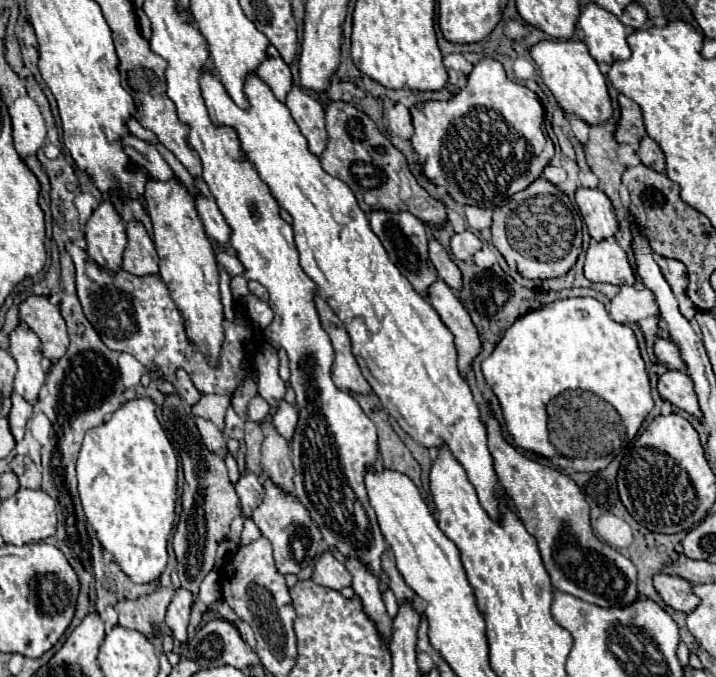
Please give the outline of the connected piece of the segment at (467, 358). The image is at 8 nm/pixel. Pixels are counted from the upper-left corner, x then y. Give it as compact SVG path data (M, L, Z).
M438 280L434 286L430 286L430 306L438 312L440 320L446 324L446 328L454 334L456 350L458 350L458 370L462 378L468 378L468 372L472 368L472 360L482 352L482 340L478 336L478 330L462 306L462 302L456 298L454 290L446 286L446 282Z

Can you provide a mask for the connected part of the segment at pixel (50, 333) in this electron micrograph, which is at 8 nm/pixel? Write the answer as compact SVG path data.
M28 296L20 304L20 320L38 334L42 354L48 360L62 358L68 348L68 332L58 306L54 306L46 296Z

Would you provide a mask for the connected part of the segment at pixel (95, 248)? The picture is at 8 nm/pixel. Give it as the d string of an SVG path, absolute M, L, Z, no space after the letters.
M102 200L86 222L86 252L94 262L108 270L118 270L126 248L126 230L120 214L110 200Z

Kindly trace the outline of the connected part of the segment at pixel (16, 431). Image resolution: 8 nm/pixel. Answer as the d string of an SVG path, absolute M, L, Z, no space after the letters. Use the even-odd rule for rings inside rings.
M12 392L12 410L8 414L8 422L10 422L10 430L16 440L22 440L24 426L30 416L32 416L32 404L26 402L20 394Z

